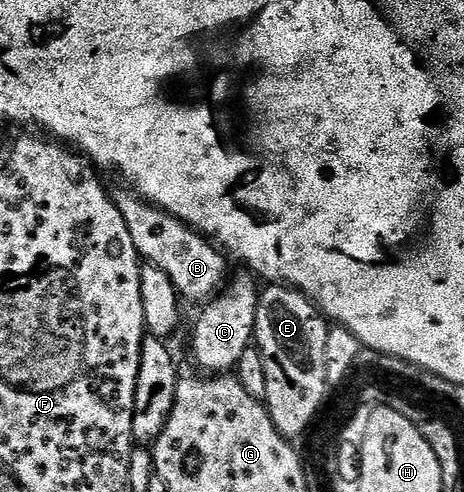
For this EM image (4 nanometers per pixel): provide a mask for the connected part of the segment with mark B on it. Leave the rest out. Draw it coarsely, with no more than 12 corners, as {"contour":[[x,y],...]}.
{"contour":[[131,190],[114,199],[141,261],[200,306],[230,276],[225,253]]}

